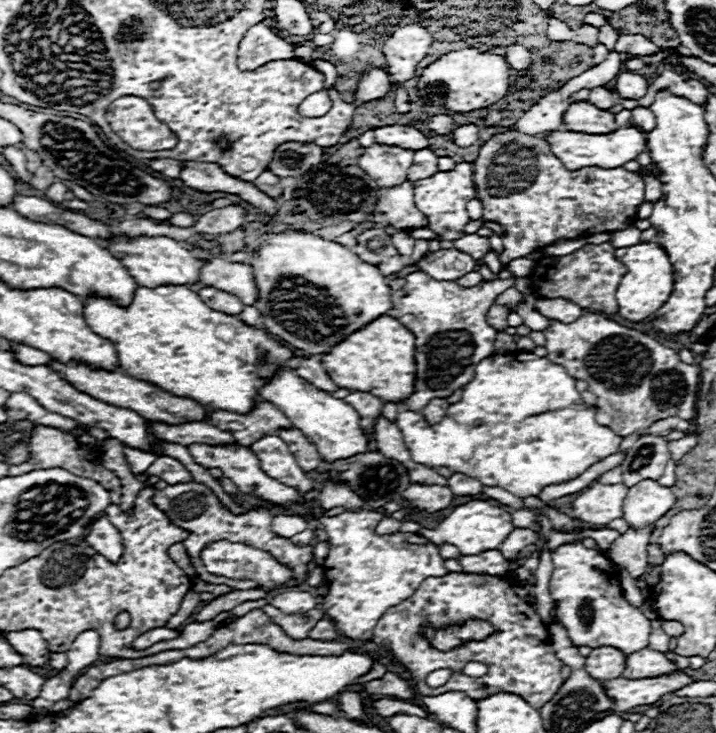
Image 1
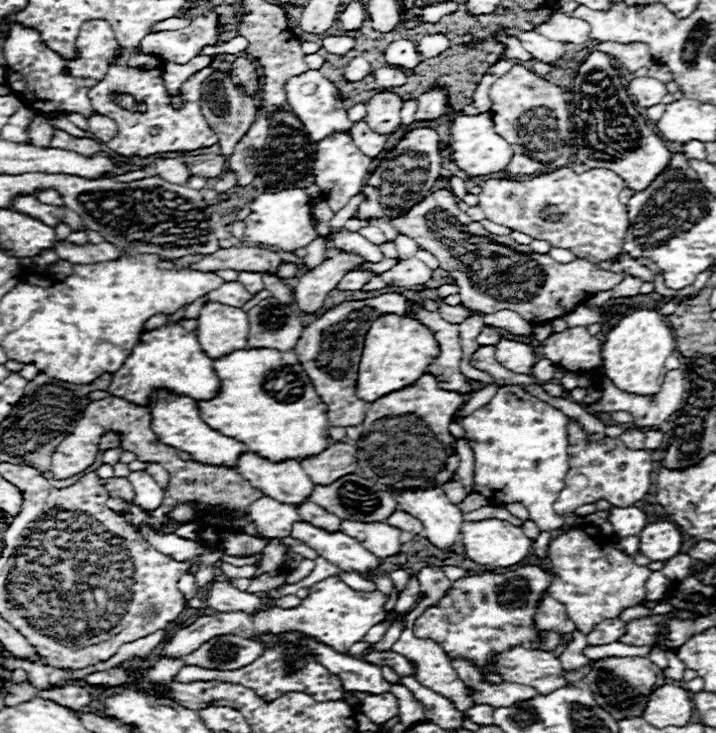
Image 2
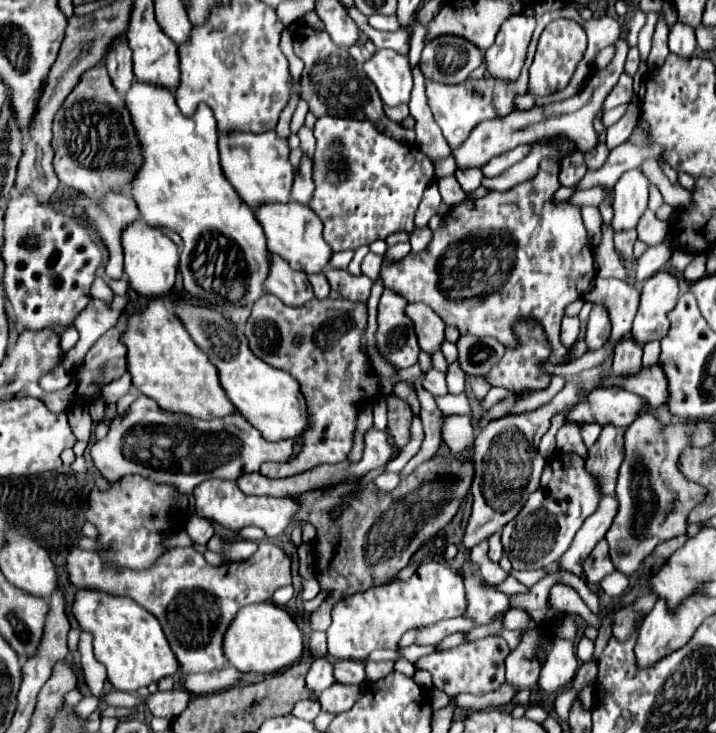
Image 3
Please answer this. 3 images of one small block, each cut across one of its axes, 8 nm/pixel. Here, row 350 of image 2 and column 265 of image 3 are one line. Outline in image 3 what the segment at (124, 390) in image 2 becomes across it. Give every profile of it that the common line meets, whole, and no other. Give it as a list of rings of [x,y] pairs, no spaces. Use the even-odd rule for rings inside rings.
[[[274,130],[264,134],[232,134],[232,138],[228,138],[228,134],[220,134],[222,170],[240,198],[252,208],[266,202],[290,202],[294,168],[288,154],[288,140],[280,138]]]

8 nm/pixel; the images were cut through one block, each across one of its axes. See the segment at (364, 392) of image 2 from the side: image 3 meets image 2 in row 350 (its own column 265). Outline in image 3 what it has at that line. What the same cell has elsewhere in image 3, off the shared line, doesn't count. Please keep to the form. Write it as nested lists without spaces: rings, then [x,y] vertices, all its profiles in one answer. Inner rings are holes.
[[[176,304],[184,328],[192,340],[206,352],[212,364],[218,368],[220,384],[226,390],[238,412],[268,440],[294,440],[300,438],[308,428],[308,404],[300,390],[300,384],[284,370],[272,368],[252,354],[248,340],[242,330],[238,330],[230,320],[226,320],[218,310],[204,306]]]

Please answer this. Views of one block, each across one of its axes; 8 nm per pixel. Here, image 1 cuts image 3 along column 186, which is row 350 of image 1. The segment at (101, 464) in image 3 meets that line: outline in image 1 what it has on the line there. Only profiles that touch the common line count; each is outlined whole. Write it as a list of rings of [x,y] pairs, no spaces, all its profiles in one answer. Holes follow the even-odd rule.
[[[412,272],[406,276],[406,284],[392,294],[394,308],[388,312],[416,336],[418,376],[414,394],[404,402],[406,410],[420,412],[432,398],[448,398],[456,388],[466,386],[474,378],[474,366],[482,358],[494,354],[494,340],[498,334],[498,330],[486,322],[486,312],[494,298],[512,286],[514,278],[460,288],[456,282],[434,280],[424,272]]]

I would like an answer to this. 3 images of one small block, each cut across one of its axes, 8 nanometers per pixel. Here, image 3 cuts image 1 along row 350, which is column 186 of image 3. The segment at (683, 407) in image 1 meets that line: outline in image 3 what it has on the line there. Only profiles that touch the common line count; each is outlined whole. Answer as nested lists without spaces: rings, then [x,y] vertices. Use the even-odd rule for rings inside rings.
[[[260,542],[260,548],[244,562],[226,562],[222,566],[210,566],[196,548],[172,548],[160,562],[156,562],[156,566],[152,566],[152,570],[140,574],[132,570],[120,574],[120,570],[104,566],[98,554],[80,548],[72,548],[66,560],[66,570],[74,586],[130,596],[142,608],[152,612],[176,654],[182,674],[210,674],[228,666],[222,640],[236,612],[246,604],[266,602],[278,588],[292,584],[290,566],[290,556],[272,542]]]

